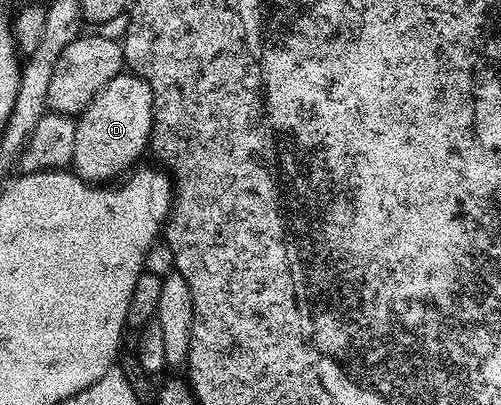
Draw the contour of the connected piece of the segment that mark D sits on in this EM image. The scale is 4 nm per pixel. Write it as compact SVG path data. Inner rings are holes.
M144 77L138 82L106 82L106 86L95 95L84 111L76 120L74 138L74 154L72 155L72 168L77 176L87 180L88 183L102 184L114 177L127 166L133 167L136 161L149 147L153 128L153 102L152 88Z

